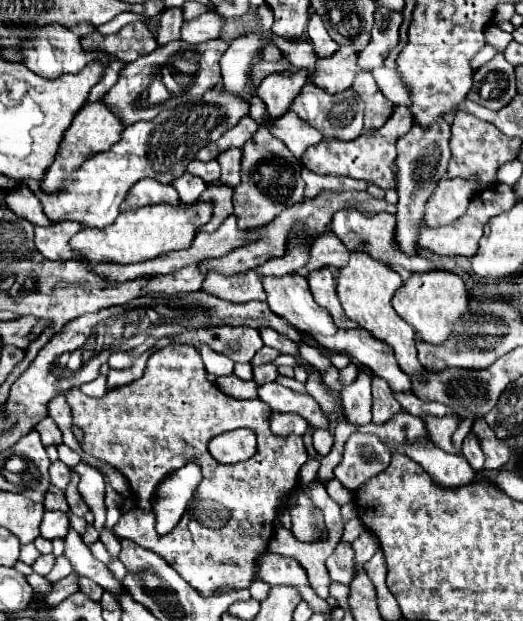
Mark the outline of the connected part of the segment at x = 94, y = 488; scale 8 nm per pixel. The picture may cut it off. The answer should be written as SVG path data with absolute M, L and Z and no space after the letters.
M79 462L73 472L79 474L79 494L85 500L85 504L91 508L91 512L95 514L95 530L101 532L105 526L105 482L103 482L103 474L99 470L95 470L93 466Z

